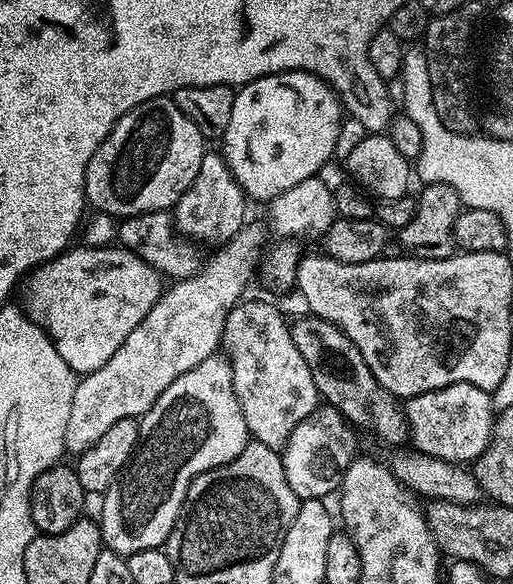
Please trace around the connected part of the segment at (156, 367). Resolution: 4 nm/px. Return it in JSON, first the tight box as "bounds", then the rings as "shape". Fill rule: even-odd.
{"bounds":[65,222,267,455],"shape":[[[246,222],[227,244],[220,246],[213,258],[202,264],[194,277],[173,281],[161,297],[147,311],[143,323],[123,339],[123,347],[103,363],[94,373],[78,380],[71,415],[65,432],[66,450],[73,455],[87,451],[119,419],[140,419],[145,412],[191,367],[199,367],[203,359],[214,356],[221,344],[225,320],[230,311],[246,296],[245,288],[255,277],[255,268],[262,256],[261,244],[267,234],[261,222]],[[242,296],[242,297],[241,297]]]}

